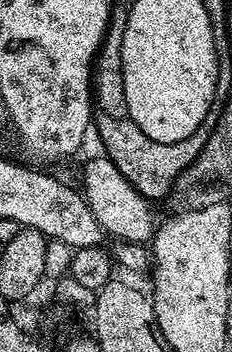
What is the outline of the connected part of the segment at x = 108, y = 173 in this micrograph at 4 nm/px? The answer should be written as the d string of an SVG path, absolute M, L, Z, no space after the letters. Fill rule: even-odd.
M97 155L82 169L82 185L81 192L84 194L88 207L92 211L92 215L96 215L96 223L100 223L103 234L110 233L122 243L146 243L155 236L156 221L154 225L154 213L151 202L140 196L132 187L132 183L128 183L128 179L124 179L124 175L120 175L120 171L116 171L116 167L105 155Z

